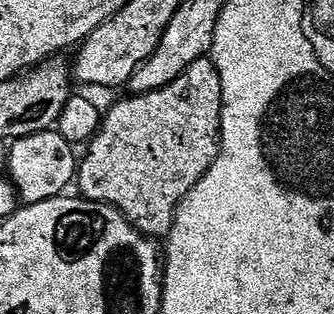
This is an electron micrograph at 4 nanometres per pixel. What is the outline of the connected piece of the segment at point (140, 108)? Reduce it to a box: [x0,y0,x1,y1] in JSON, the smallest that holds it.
[78,57,224,241]

